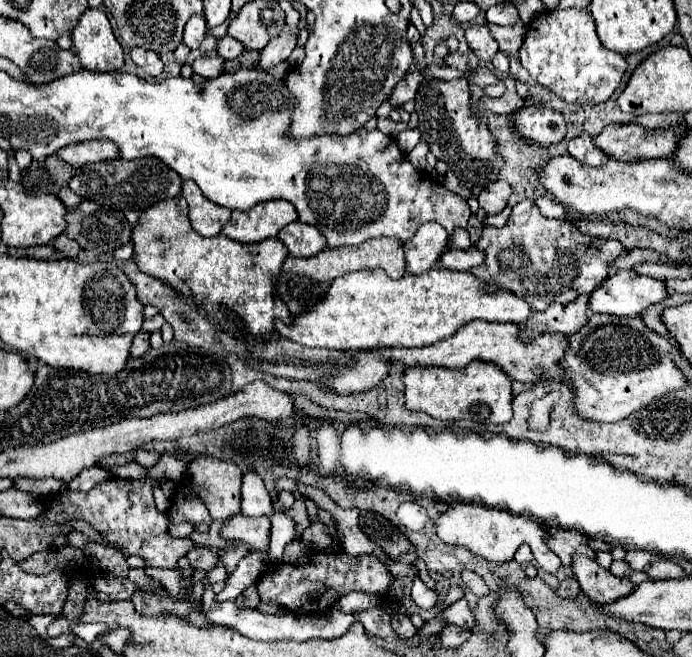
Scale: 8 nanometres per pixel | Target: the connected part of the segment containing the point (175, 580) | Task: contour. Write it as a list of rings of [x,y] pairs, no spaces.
[[[145,567],[145,573],[157,581],[161,581],[163,587],[167,587],[171,593],[177,593],[177,597],[181,595],[183,583],[181,583],[181,575],[177,571],[169,571],[169,569],[151,569]]]

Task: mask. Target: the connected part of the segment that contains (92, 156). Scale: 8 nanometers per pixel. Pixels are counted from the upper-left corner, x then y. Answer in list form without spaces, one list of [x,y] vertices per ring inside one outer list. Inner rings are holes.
[[[93,139],[85,143],[71,143],[57,151],[57,157],[73,167],[83,167],[85,163],[103,161],[103,159],[117,159],[119,149],[109,139]]]

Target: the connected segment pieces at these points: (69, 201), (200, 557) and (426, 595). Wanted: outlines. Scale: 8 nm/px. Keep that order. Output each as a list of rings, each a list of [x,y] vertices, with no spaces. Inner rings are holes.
[[[63,187],[63,189],[59,191],[59,195],[57,195],[57,197],[63,201],[63,205],[65,205],[67,209],[77,207],[77,205],[79,205],[79,201],[81,201],[81,197],[79,197],[75,191],[71,191],[69,187]]]
[[[193,547],[189,553],[187,553],[189,561],[193,563],[195,569],[203,569],[203,571],[211,571],[217,563],[217,553],[209,553],[207,547]]]
[[[413,577],[413,601],[421,609],[431,609],[437,603],[437,593],[429,589],[419,577]]]

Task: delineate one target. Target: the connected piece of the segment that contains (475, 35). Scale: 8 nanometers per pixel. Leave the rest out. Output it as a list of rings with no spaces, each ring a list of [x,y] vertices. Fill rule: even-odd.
[[[471,25],[471,27],[467,27],[465,37],[467,37],[467,43],[469,43],[471,51],[477,57],[487,59],[487,61],[491,61],[495,57],[497,41],[491,37],[487,25]]]

